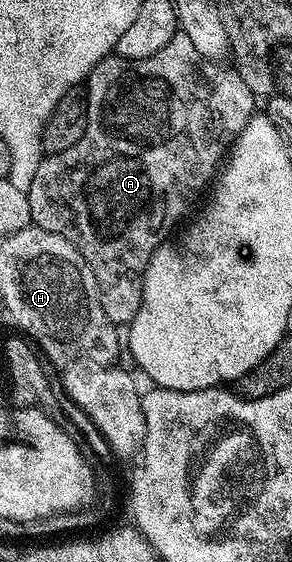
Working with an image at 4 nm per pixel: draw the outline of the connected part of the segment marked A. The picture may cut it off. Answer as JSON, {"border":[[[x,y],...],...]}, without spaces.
{"border":[[[179,31],[173,35],[170,43],[166,43],[166,47],[162,47],[162,51],[154,51],[154,55],[141,61],[128,61],[124,57],[115,55],[102,58],[89,71],[86,78],[86,86],[88,85],[86,116],[88,122],[84,128],[82,139],[78,139],[78,143],[74,143],[74,147],[66,147],[66,151],[47,154],[41,160],[38,172],[34,175],[34,183],[30,183],[28,188],[27,195],[32,224],[46,231],[54,231],[54,235],[62,235],[79,251],[82,259],[86,259],[90,271],[94,271],[94,279],[100,292],[102,311],[106,311],[106,319],[110,319],[117,327],[127,326],[134,319],[134,315],[142,303],[144,272],[154,255],[154,251],[163,241],[169,240],[177,232],[176,224],[184,216],[186,216],[185,218],[189,216],[188,208],[199,199],[200,192],[204,188],[207,190],[213,184],[214,178],[221,172],[232,146],[235,145],[236,140],[240,138],[244,128],[257,112],[258,101],[252,96],[250,87],[246,87],[246,83],[242,83],[235,68],[229,67],[227,64],[225,64],[226,66],[220,64],[224,63],[203,57],[194,47],[193,41]]]}

